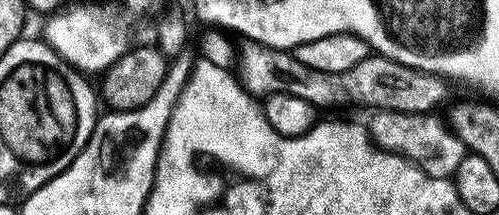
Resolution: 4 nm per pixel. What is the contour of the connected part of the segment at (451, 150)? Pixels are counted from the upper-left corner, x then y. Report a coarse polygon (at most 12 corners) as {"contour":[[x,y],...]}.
{"contour":[[377,111],[368,131],[441,180],[468,147],[441,115]]}

